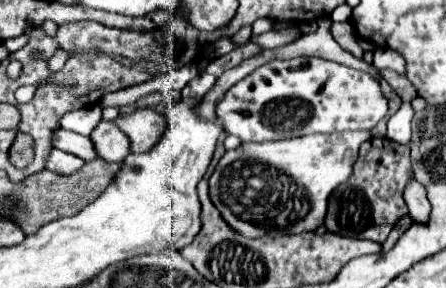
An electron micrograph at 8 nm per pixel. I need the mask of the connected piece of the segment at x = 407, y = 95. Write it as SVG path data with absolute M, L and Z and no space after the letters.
M385 68L385 70L381 70L381 76L383 76L383 78L389 82L389 86L391 86L399 96L401 96L403 102L411 102L411 100L417 96L413 84L411 84L403 74Z

